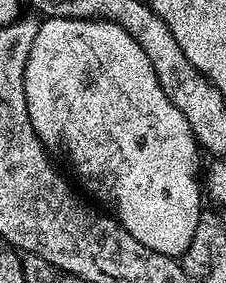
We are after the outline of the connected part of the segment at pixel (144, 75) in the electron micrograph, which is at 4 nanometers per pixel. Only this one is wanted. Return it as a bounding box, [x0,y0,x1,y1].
[25,16,203,258]

